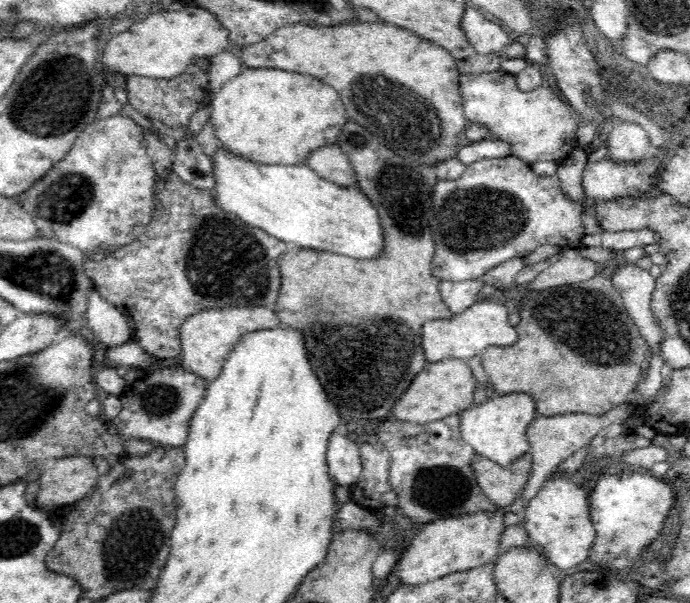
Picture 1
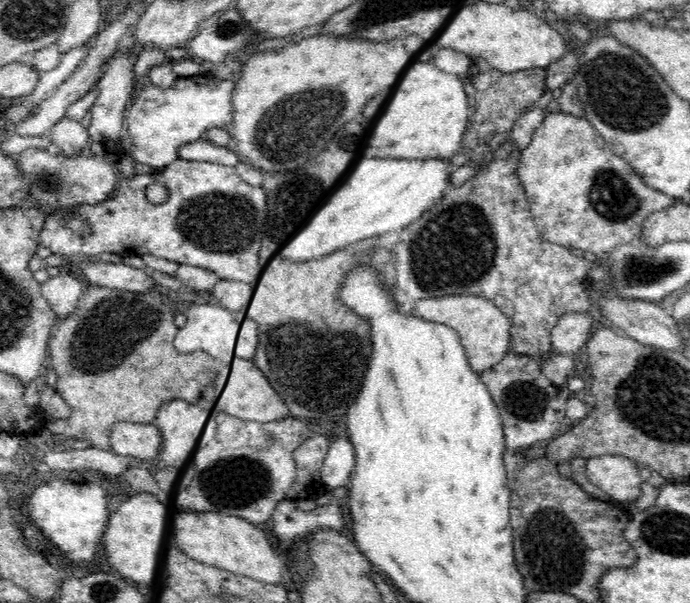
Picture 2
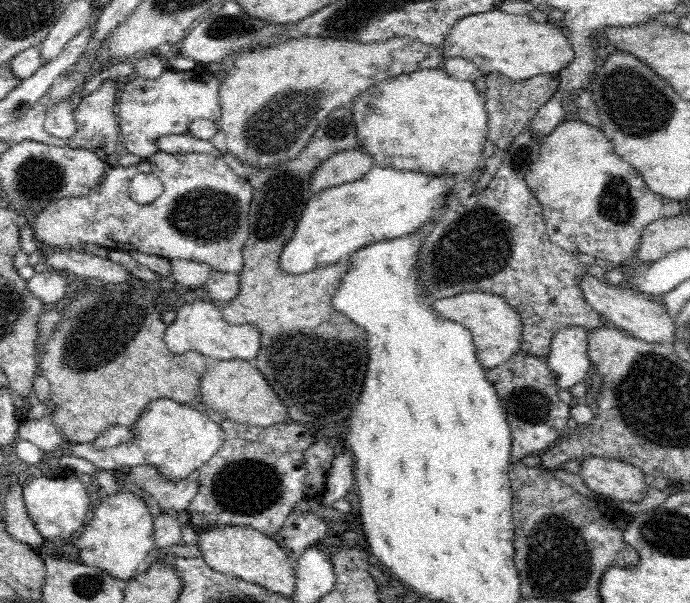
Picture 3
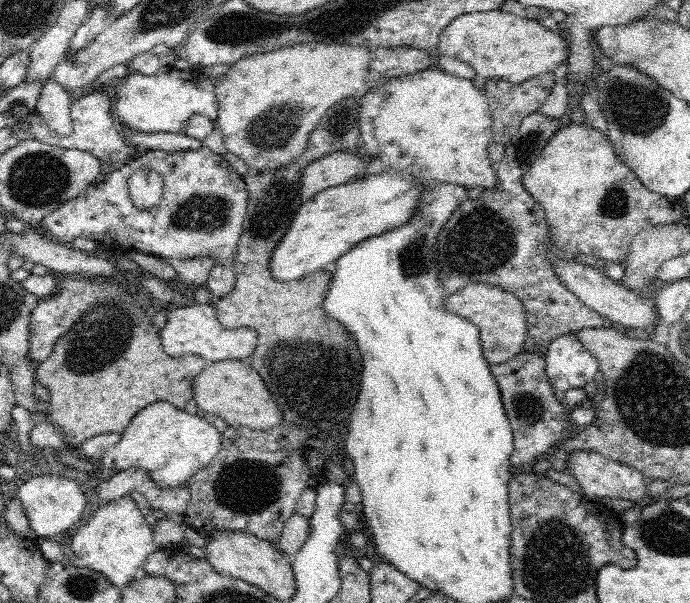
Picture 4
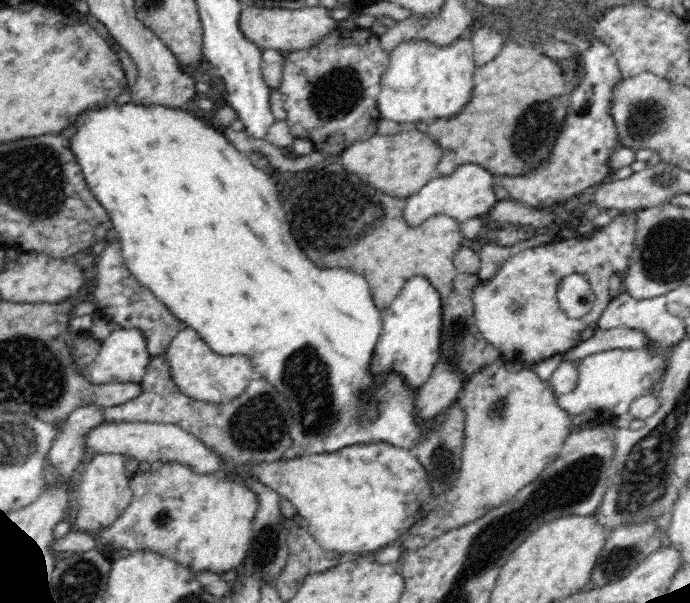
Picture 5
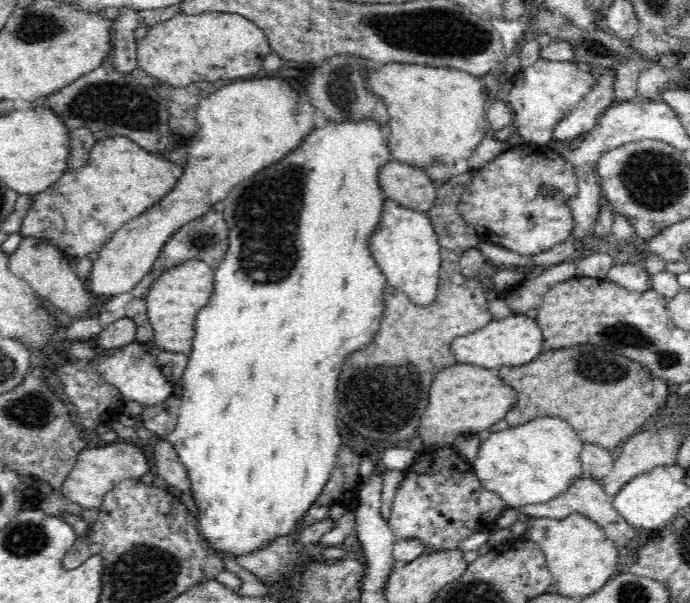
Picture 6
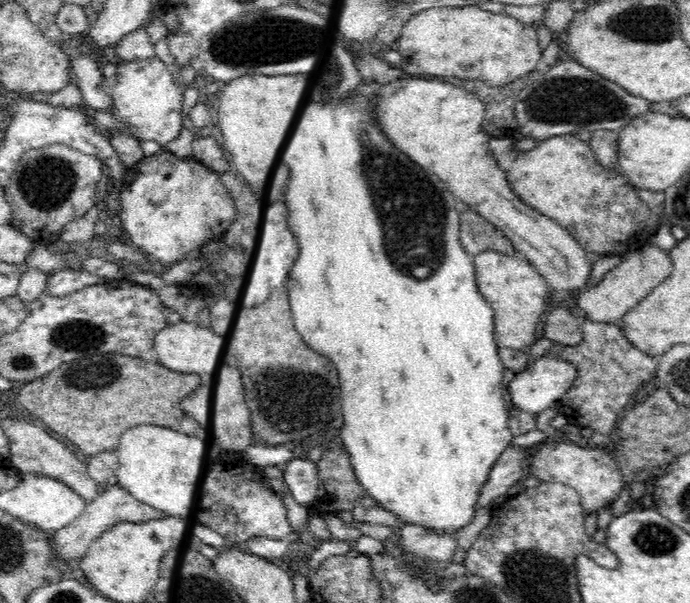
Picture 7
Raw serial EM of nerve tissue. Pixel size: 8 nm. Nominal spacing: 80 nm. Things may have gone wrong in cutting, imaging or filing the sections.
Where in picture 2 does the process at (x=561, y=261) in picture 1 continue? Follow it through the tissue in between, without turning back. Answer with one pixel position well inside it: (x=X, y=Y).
(x=117, y=275)

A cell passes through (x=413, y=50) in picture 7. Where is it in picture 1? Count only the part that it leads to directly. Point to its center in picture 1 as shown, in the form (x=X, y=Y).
(x=162, y=46)

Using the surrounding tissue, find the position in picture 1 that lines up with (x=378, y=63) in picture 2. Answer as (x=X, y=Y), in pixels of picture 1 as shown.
(x=323, y=57)

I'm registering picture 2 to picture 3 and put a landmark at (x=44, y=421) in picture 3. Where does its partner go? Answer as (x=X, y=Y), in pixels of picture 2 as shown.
(x=53, y=426)

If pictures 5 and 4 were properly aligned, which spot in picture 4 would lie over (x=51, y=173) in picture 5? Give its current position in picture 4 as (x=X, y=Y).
(x=533, y=562)

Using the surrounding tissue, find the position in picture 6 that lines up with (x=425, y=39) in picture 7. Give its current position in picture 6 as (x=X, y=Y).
(x=247, y=44)

